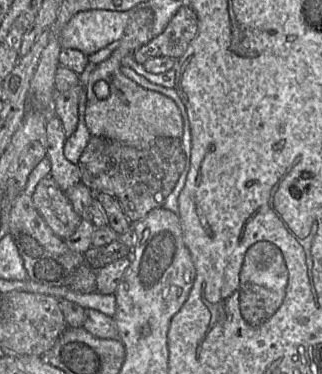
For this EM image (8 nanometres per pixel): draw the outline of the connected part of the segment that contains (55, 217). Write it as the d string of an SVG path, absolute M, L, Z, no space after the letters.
M51 176L40 180L31 198L37 212L56 236L65 240L74 234L82 218Z

